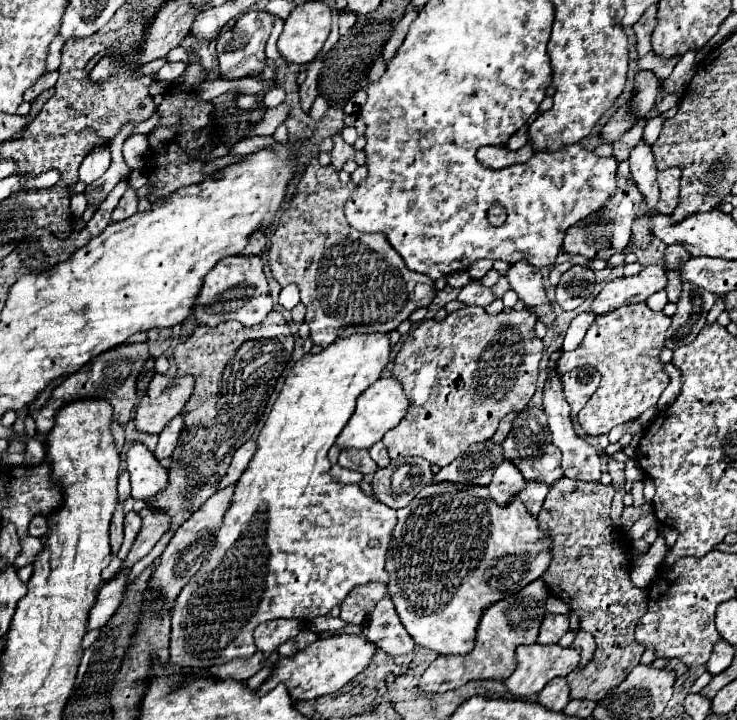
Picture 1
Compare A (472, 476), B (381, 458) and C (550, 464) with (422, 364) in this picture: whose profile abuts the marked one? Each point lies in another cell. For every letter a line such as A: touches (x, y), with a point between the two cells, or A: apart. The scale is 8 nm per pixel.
A: touches (465, 452)
B: touches (386, 449)
C: touches (518, 411)

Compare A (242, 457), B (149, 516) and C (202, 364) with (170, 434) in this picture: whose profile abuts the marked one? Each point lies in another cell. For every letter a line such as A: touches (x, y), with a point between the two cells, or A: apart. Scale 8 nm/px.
A: apart
B: apart
C: touches (180, 433)

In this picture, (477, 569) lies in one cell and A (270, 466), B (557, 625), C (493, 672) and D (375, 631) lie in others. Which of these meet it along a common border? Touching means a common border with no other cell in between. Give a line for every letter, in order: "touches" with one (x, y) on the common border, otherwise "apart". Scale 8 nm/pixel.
A: touches (388, 546)
B: apart
C: touches (481, 614)
D: touches (400, 619)

